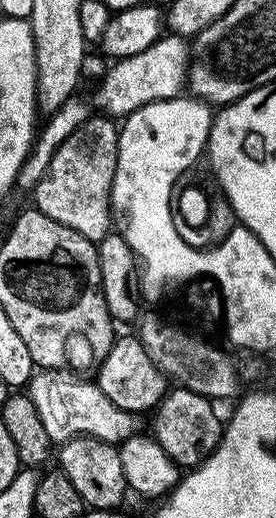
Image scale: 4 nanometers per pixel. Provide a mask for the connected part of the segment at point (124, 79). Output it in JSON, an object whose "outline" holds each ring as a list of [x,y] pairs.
{"outline":[[[165,34],[142,53],[117,60],[99,82],[99,89],[94,96],[95,104],[105,114],[122,119],[147,104],[175,99],[185,90],[189,62],[189,40],[182,35]]]}

